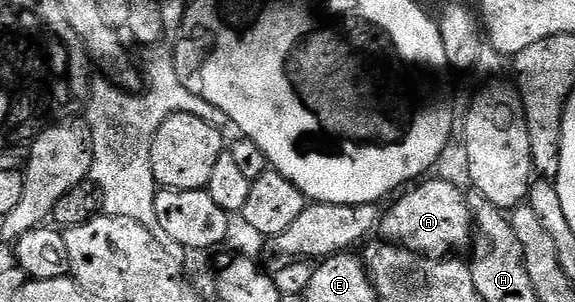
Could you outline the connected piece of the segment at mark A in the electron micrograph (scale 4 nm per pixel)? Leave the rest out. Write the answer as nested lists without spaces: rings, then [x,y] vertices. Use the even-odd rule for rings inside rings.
[[[422,179],[416,186],[402,191],[396,197],[398,200],[389,209],[384,209],[379,221],[379,232],[385,235],[382,237],[386,241],[396,242],[413,252],[445,258],[460,253],[457,252],[460,248],[474,243],[473,213],[469,211],[469,196],[459,185],[449,180],[429,179]]]

